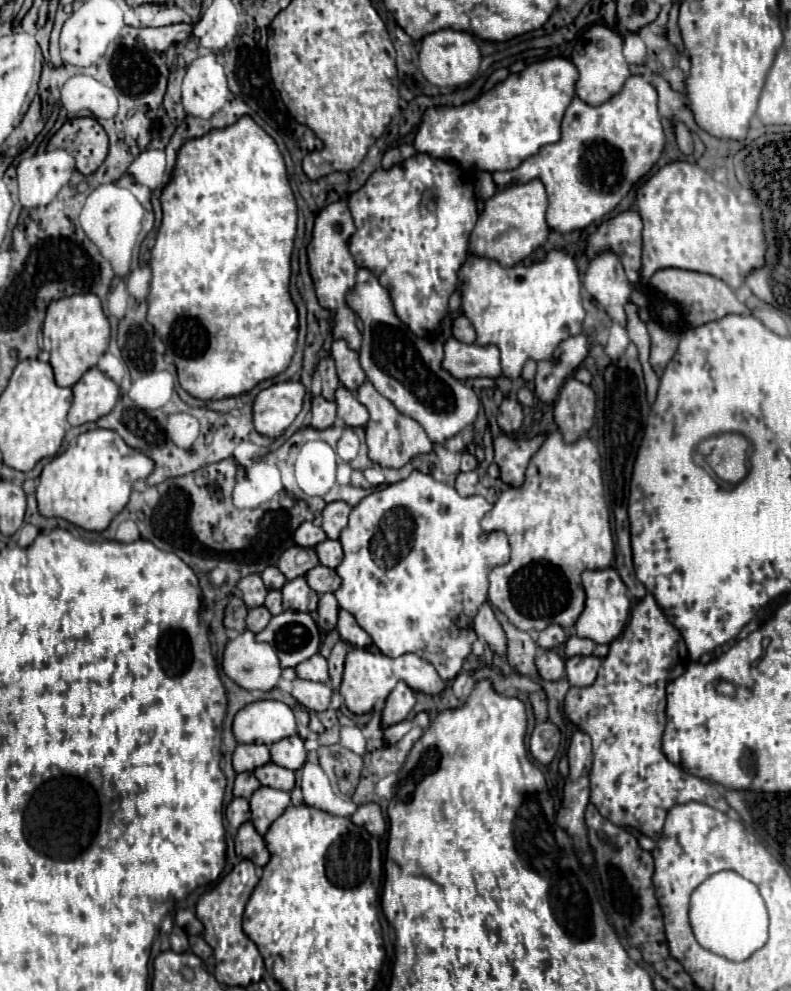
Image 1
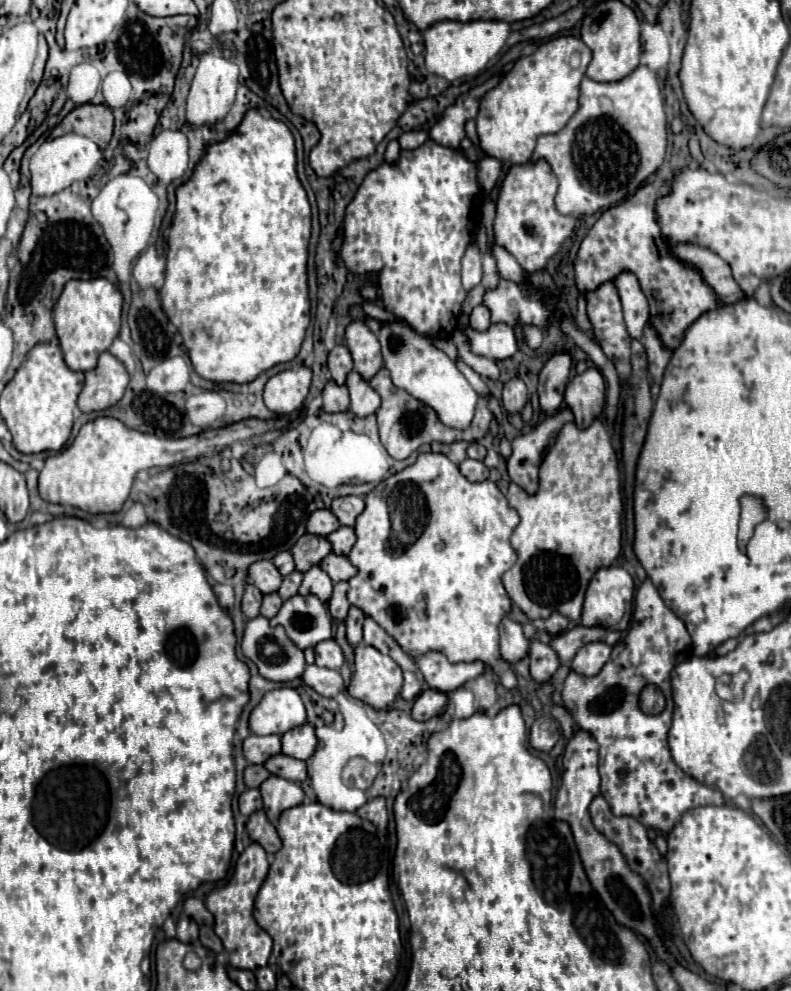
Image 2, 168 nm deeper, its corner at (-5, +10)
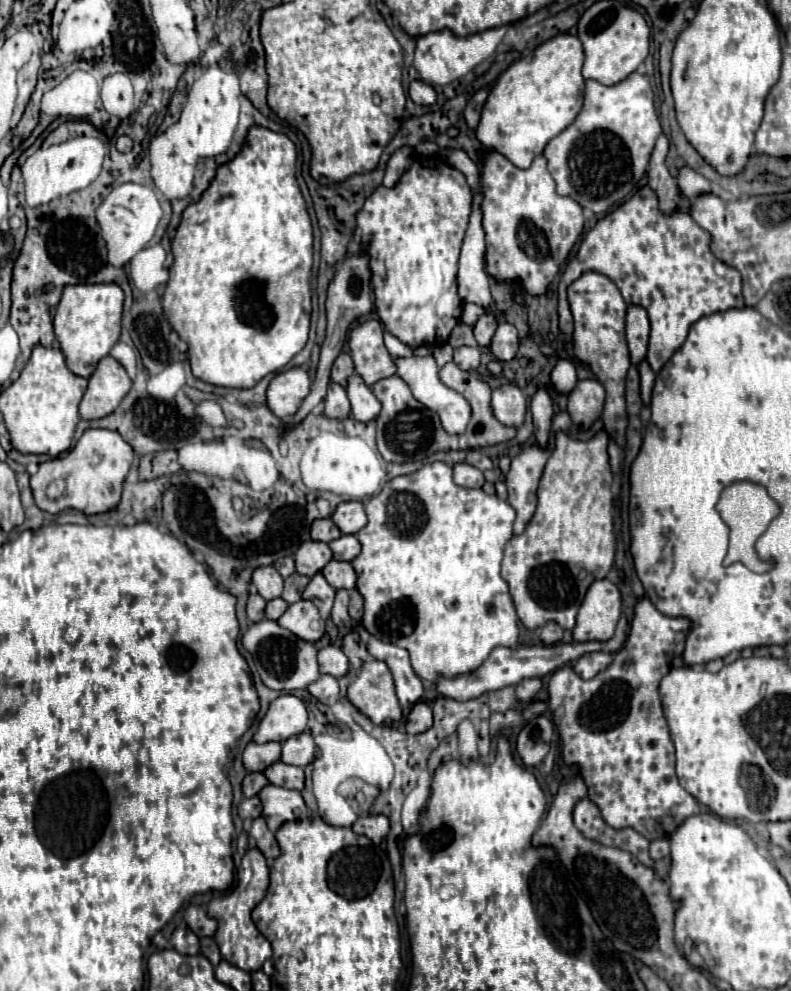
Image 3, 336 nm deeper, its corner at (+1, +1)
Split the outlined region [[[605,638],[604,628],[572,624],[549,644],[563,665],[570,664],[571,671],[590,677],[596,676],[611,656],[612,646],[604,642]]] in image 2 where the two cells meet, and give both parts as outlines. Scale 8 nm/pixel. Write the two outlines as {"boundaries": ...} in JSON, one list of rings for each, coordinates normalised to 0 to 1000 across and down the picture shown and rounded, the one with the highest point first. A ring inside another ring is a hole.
{"boundaries":[[[[723,630],[717,637],[703,641],[695,652],[700,654],[705,665],[712,671],[722,669],[728,658],[741,650],[753,647],[764,647],[766,644],[766,635],[752,633],[742,633],[735,630]]],[[[764,647],[747,648],[733,653],[728,658],[726,665],[722,666],[722,677],[735,682],[753,682],[764,674],[764,670],[769,669],[772,662],[774,652]]]]}

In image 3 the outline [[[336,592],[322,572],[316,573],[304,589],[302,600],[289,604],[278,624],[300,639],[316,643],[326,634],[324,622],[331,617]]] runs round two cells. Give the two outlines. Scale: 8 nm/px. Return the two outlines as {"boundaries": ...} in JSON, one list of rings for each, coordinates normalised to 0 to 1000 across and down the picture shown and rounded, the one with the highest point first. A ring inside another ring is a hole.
{"boundaries":[[[[407,577],[393,582],[387,594],[382,598],[382,603],[394,606],[403,615],[406,625],[412,627],[418,623],[418,615],[425,603],[426,594],[415,589]]],[[[383,603],[382,605],[375,606],[375,608],[365,609],[364,616],[360,617],[350,627],[357,634],[364,635],[370,641],[379,643],[379,645],[392,647],[393,649],[399,649],[410,640],[412,640],[411,627],[406,625],[403,615],[394,606],[388,606]]]]}

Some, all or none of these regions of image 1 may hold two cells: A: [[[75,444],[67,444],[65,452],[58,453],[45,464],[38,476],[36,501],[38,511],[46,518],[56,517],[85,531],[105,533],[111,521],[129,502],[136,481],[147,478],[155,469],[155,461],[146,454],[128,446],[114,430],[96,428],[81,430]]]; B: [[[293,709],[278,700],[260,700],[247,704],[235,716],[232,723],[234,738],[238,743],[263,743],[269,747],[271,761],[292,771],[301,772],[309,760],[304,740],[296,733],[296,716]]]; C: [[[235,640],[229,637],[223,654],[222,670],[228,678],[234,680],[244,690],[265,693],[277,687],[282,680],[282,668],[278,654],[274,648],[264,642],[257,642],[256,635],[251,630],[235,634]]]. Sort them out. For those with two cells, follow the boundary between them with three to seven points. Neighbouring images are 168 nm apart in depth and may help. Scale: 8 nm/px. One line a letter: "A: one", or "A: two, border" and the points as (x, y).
A: one
B: two, border (296, 733), (274, 741), (268, 746)
C: one

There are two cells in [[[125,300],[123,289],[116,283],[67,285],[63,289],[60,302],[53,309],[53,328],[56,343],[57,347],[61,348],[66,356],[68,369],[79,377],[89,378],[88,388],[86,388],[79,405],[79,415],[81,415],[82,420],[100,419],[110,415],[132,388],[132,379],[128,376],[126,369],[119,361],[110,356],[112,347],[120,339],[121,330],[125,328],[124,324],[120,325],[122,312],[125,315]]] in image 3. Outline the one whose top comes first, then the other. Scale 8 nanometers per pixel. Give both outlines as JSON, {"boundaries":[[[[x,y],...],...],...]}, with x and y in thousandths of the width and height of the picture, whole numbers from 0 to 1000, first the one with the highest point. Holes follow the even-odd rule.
{"boundaries":[[[[147,286],[85,288],[67,314],[67,331],[72,350],[83,359],[86,372],[100,380],[113,381],[124,365],[139,357],[158,328],[152,328],[154,315],[158,318],[157,294]]],[[[139,357],[130,360],[106,396],[100,409],[104,424],[126,423],[144,416],[167,392],[159,372]]]]}

